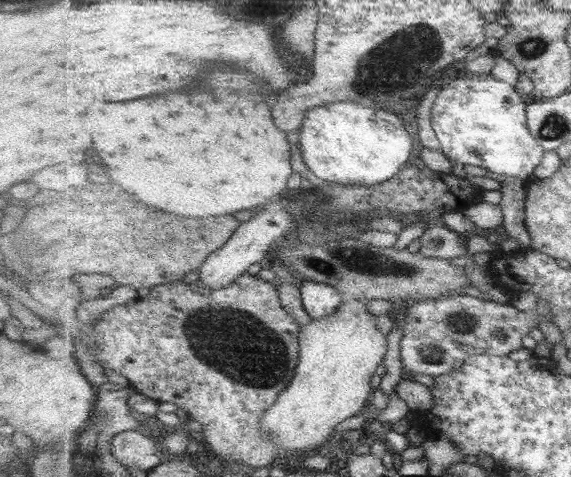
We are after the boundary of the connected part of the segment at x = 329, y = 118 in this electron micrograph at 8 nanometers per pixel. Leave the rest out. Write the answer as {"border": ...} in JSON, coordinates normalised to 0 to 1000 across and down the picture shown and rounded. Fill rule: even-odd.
{"border":[[[623,212],[592,214],[538,231],[532,258],[525,268],[524,294],[531,310],[536,344],[548,361],[552,377],[585,382],[606,390],[655,390],[687,377],[704,361],[723,333],[725,289],[715,285],[715,273],[697,241],[669,229],[651,229]]]}

